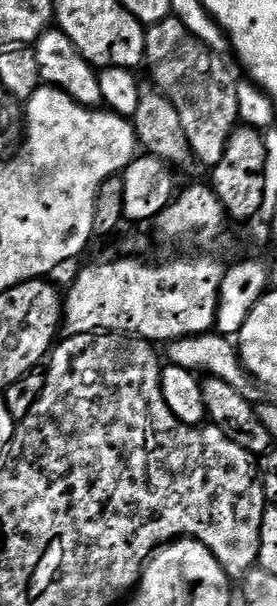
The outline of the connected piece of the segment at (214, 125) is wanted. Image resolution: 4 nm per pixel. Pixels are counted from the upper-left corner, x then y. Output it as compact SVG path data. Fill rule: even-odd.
M169 18L151 25L145 31L146 38L146 68L152 71L152 80L155 87L178 110L178 118L182 118L182 130L186 130L186 138L192 147L192 155L197 161L205 164L205 169L211 170L218 162L222 162L222 154L226 154L226 146L230 142L233 132L241 123L238 110L237 77L232 77L228 64L223 55L209 50L207 46L186 26L175 18Z

